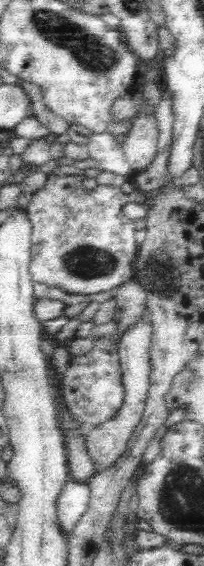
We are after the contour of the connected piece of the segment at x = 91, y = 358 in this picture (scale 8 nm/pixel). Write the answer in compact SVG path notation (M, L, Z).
M93 348L80 356L70 356L63 377L59 377L63 399L73 418L81 423L98 426L111 419L124 402L124 385L118 352L109 354L101 348Z

